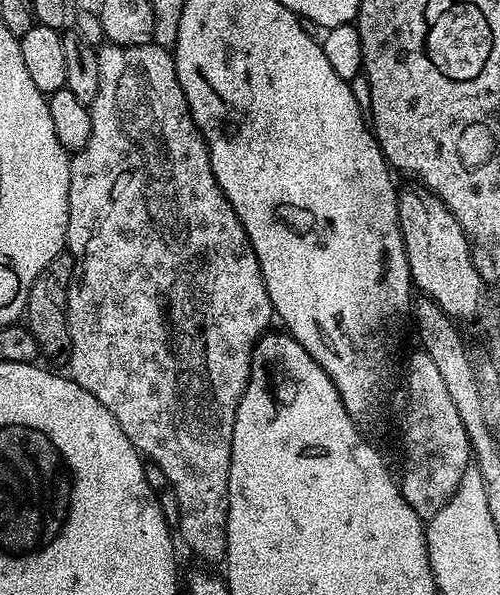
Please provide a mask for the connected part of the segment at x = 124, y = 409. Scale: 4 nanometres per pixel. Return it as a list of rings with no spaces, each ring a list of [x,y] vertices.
[[[105,44],[97,50],[98,64],[99,64],[99,86],[98,95],[95,96],[92,105],[89,106],[89,115],[91,116],[91,140],[87,140],[87,144],[82,150],[76,151],[69,160],[69,223],[67,224],[67,232],[65,233],[67,239],[68,253],[72,254],[75,263],[76,273],[81,274],[81,282],[74,281],[67,290],[67,313],[69,316],[69,344],[71,349],[68,351],[67,359],[69,358],[69,370],[74,382],[78,382],[87,392],[91,392],[91,396],[95,396],[95,400],[99,400],[99,404],[103,404],[103,408],[107,408],[107,412],[111,412],[111,416],[115,416],[115,420],[119,424],[119,428],[123,428],[123,432],[127,436],[127,440],[131,440],[131,444],[137,449],[138,454],[144,456],[148,461],[158,465],[163,470],[170,485],[173,487],[174,494],[178,498],[178,511],[181,513],[181,521],[179,525],[179,532],[181,538],[202,558],[202,563],[213,564],[209,562],[220,563],[225,556],[225,549],[227,548],[227,540],[225,539],[225,521],[227,520],[227,512],[229,511],[229,469],[231,468],[231,444],[233,443],[233,429],[235,428],[235,416],[237,409],[241,403],[243,392],[249,383],[249,373],[251,372],[251,364],[253,363],[253,349],[257,347],[257,342],[261,335],[270,329],[269,321],[274,321],[275,315],[273,312],[273,305],[267,296],[267,288],[263,284],[263,272],[257,263],[257,257],[253,251],[253,246],[249,242],[249,238],[245,235],[243,224],[239,220],[239,216],[235,216],[235,208],[231,208],[231,204],[225,198],[225,193],[219,188],[219,184],[215,180],[215,172],[211,168],[211,160],[209,159],[209,145],[205,142],[205,137],[201,135],[196,124],[193,122],[192,116],[189,114],[189,105],[185,99],[183,88],[177,79],[175,72],[175,60],[172,53],[168,49],[165,50],[158,44],[150,44],[147,46],[114,46],[112,44]]]

